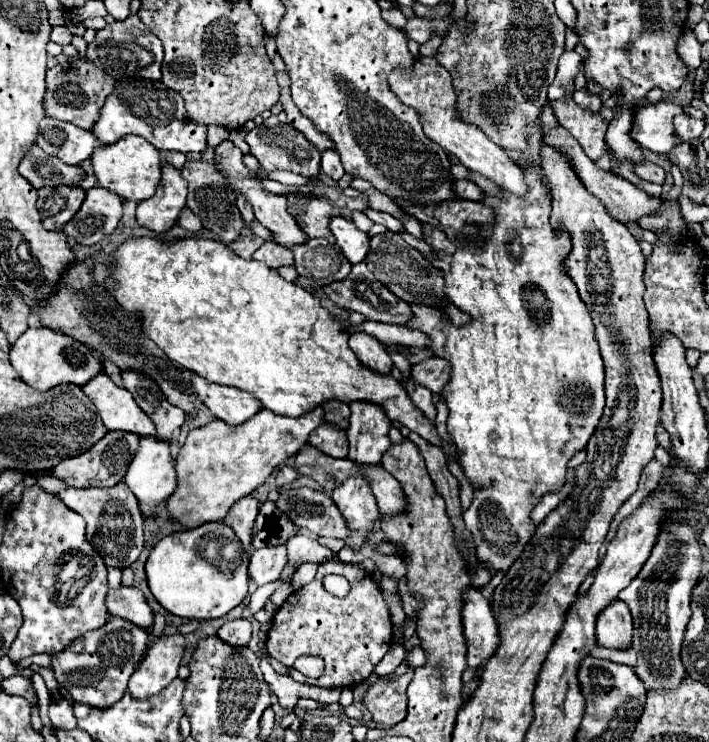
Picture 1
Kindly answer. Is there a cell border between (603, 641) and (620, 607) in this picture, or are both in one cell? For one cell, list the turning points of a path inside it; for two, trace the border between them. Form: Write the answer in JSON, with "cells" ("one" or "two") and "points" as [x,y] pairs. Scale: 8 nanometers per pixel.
{"cells":"one","points":[[612,628],[612,612]]}

